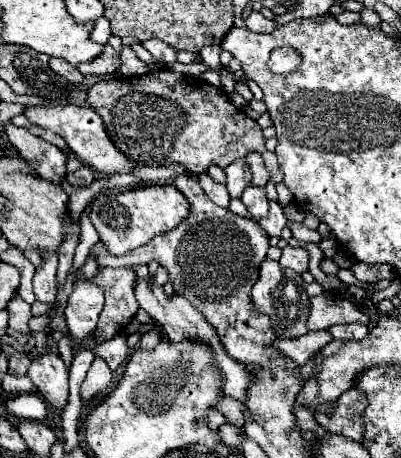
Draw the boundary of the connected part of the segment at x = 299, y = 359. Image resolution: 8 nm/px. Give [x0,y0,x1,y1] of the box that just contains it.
[276,330,332,366]

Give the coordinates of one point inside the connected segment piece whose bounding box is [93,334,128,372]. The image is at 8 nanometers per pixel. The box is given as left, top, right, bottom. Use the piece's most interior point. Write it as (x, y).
(115, 352)

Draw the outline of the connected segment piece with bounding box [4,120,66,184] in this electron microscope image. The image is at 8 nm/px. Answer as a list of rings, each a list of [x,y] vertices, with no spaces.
[[[10,120],[4,124],[4,132],[8,134],[10,144],[30,162],[30,166],[40,176],[60,184],[62,176],[66,174],[66,154],[62,150],[40,140],[26,128],[14,126]]]

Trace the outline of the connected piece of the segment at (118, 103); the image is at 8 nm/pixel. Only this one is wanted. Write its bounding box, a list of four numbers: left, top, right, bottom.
[88,70,284,184]

